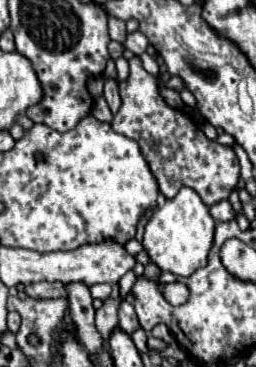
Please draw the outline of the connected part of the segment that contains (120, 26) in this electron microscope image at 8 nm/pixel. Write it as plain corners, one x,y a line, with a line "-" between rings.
109,17
109,37
113,41
119,41
123,43
127,33
125,33
125,23
121,19
115,19
115,17

